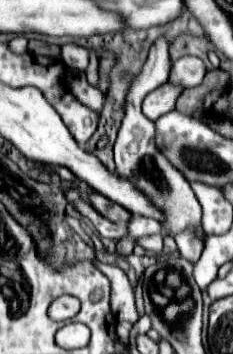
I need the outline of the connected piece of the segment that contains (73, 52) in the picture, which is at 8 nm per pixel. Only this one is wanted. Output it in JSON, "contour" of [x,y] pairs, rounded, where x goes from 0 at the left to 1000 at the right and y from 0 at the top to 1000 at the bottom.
{"contour":[[[318,124],[275,127],[262,136],[262,158],[292,192],[365,201],[382,184],[382,147]]]}

